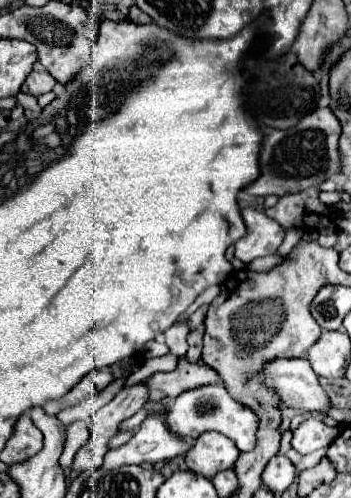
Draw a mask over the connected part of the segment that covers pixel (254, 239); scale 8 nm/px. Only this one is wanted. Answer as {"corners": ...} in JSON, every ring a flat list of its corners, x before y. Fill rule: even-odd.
{"corners":[[244,208,242,220,246,224,246,234,236,242,234,252,240,262,247,265,254,258,270,256,278,250,284,240,284,228,278,222,270,220,262,210,254,208]]}

